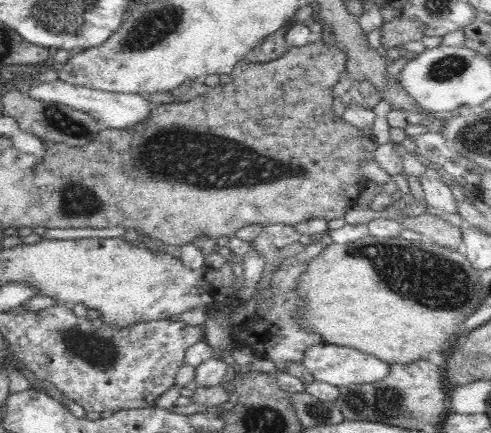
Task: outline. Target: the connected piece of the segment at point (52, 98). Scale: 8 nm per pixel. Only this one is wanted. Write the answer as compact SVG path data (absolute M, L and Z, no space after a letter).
M54 80L39 84L32 84L28 93L33 99L52 103L63 103L73 109L84 111L94 117L99 124L107 128L123 129L138 126L153 109L154 103L147 101L141 94L106 92L85 86L77 86L63 80Z

